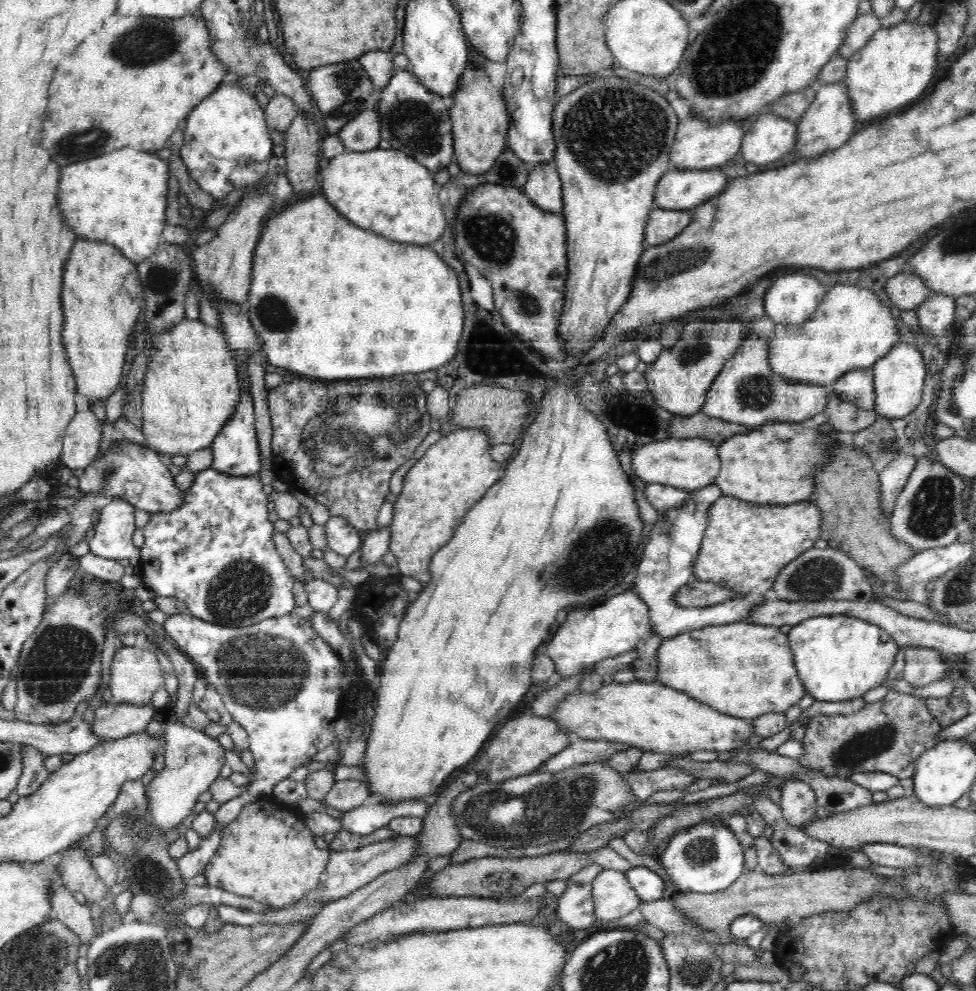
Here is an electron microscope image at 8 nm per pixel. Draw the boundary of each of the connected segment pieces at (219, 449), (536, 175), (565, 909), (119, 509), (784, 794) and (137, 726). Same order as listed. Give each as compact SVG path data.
M244 389L240 398L239 412L232 416L232 420L222 428L209 446L213 452L213 462L210 465L213 470L239 478L256 476L260 472L262 453L257 439L254 408L253 396Z
M548 163L532 168L523 186L526 196L540 210L562 214L563 188L557 167Z
M567 881L566 891L558 898L556 912L570 928L590 928L596 922L592 888L592 883Z
M114 497L101 509L98 523L87 539L92 554L119 561L126 558L132 567L139 566L140 551L132 543L132 534L136 530L135 509L120 497Z
M791 777L786 780L781 792L781 807L788 823L801 830L801 826L816 819L815 792L802 779Z
M102 704L95 710L92 731L104 740L130 736L146 728L152 720L158 718L159 710L150 705Z

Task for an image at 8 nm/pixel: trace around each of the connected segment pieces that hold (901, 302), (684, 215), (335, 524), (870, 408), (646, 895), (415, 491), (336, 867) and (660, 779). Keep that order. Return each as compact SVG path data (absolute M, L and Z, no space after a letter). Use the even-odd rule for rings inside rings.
M899 273L888 279L884 290L889 302L902 311L915 309L932 295L929 286L912 273Z
M654 208L649 214L644 230L646 247L660 245L672 240L689 224L692 210L666 210Z
M330 516L325 524L328 548L340 556L349 557L363 544L361 531L342 516Z
M873 366L850 370L836 378L830 386L832 392L842 394L854 405L870 413L875 412L873 403Z
M632 867L626 872L627 879L641 902L663 899L666 888L663 877L648 867Z
M484 427L460 428L442 436L410 467L403 479L402 491L393 502L393 521L389 528L389 549L396 556L397 569L402 575L427 584L431 579L429 564L432 557L452 538L462 516L472 508L472 504L478 502L488 488L504 476L505 467L494 457L490 458L491 446Z
M420 833L408 836L396 835L388 840L384 839L355 849L340 850L340 852L330 850L330 858L323 874L320 875L318 888L312 890L312 892L308 892L308 895L304 896L300 901L294 903L290 907L256 912L250 909L218 904L218 906L213 907L213 913L218 914L222 923L231 925L250 925L256 924L258 921L300 920L301 917L306 917L309 913L316 912L317 914L326 904L348 897L352 892L363 888L362 886L365 884L370 884L370 882L376 880L376 877L380 876L382 872L388 872L389 869L394 869L405 864L405 861L408 860L415 851L416 838L418 836L420 836Z
M668 767L641 773L626 773L625 778L630 781L631 788L640 800L646 800L660 790L684 789L696 780L688 770Z

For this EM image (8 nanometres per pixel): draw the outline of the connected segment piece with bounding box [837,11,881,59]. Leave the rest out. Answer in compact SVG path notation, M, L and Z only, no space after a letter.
M872 11L859 14L848 28L844 42L837 50L842 58L850 58L859 48L866 46L872 35L881 29L880 18Z

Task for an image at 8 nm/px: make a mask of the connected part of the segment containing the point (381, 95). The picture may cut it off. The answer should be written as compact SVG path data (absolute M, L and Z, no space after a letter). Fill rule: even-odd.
M399 70L394 71L388 84L378 91L376 107L380 112L384 130L384 140L390 143L391 149L408 154L412 159L422 164L432 174L448 168L455 162L455 145L453 142L453 124L449 110L452 106L452 97L437 95L420 84L420 79L413 72Z

